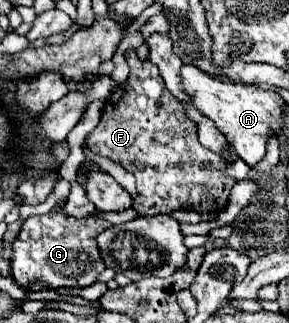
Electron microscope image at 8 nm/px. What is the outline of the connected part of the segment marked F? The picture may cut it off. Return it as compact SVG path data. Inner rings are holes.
M134 49L124 53L130 75L114 89L104 103L104 113L98 127L88 135L88 147L100 155L120 163L136 177L134 209L138 215L158 215L174 211L198 211L206 215L220 213L230 203L230 191L236 179L226 175L226 169L238 159L232 147L224 155L206 149L198 141L198 125L186 115L184 103L166 93L160 99L146 95L144 87L164 87L158 69L140 61Z

